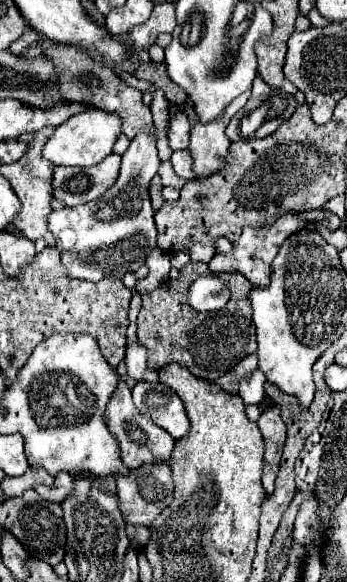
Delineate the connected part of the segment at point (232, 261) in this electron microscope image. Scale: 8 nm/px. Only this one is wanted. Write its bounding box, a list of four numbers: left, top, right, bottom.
[209,213,307,287]

